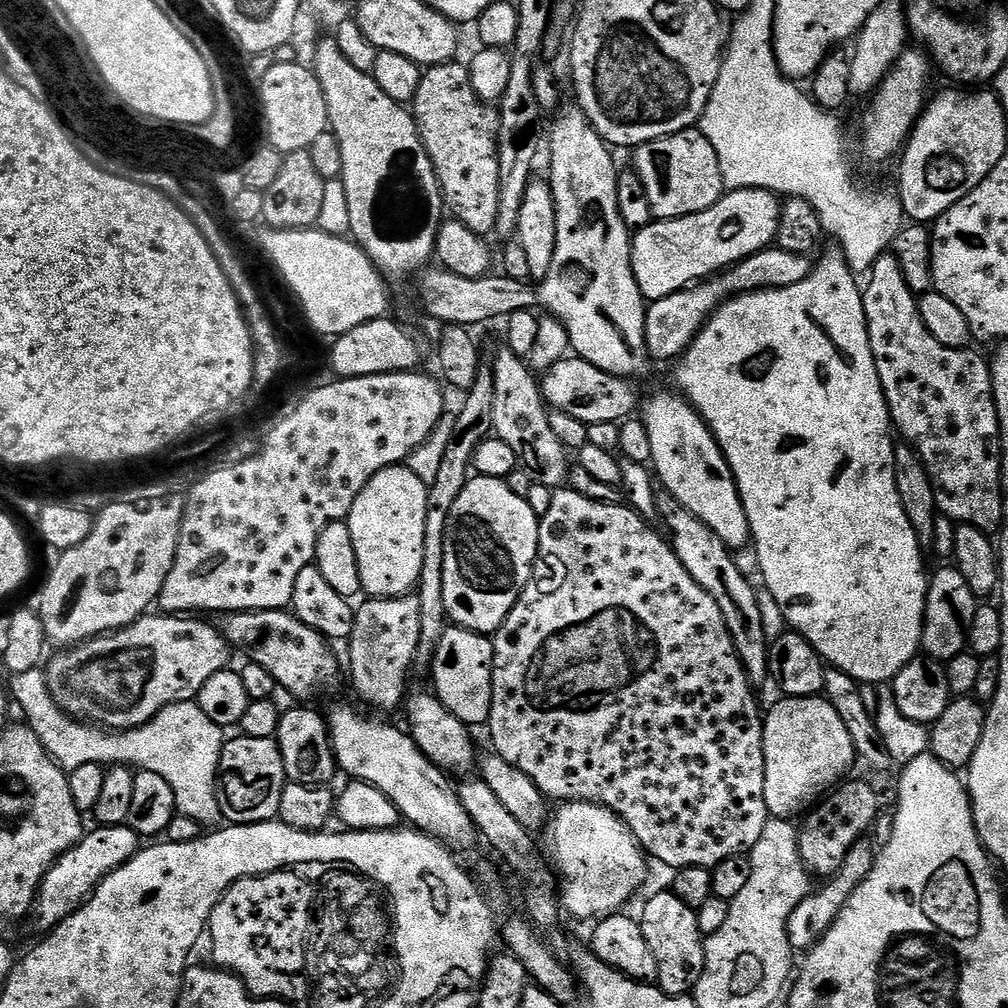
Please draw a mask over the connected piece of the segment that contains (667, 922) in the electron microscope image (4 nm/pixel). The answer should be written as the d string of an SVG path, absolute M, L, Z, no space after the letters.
M664 890L645 902L644 913L639 913L638 919L642 934L646 934L646 943L654 953L654 962L658 962L655 983L665 994L686 996L695 989L704 969L705 939L718 934L726 918L730 918L730 903L717 896L711 896L698 909L686 906L671 890Z

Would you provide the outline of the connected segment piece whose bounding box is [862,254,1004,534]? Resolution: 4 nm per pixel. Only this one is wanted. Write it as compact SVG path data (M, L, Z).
M894 254L879 256L876 264L872 267L870 275L867 277L868 285L863 285L864 309L866 310L866 322L868 323L868 337L870 338L870 350L874 354L874 362L878 366L878 378L882 382L884 397L888 403L888 413L892 416L892 423L897 433L901 432L903 439L915 448L926 466L926 474L930 474L930 482L934 486L934 498L939 515L947 516L949 520L956 524L969 524L975 528L981 528L983 532L995 533L995 528L1004 520L1004 488L1000 475L1000 419L996 413L996 403L992 393L992 369L989 361L984 360L978 353L972 352L968 348L951 348L942 346L938 338L934 338L926 330L926 322L922 322L920 305L917 293L910 290L906 278L902 275L900 259Z

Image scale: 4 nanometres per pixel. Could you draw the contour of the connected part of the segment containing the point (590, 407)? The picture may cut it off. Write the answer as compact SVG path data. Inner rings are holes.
M579 358L558 362L542 376L545 401L555 411L571 414L588 425L598 422L614 424L628 420L635 413L632 411L635 408L637 411L638 408L636 388L632 384L635 383L631 379L598 370L598 366Z

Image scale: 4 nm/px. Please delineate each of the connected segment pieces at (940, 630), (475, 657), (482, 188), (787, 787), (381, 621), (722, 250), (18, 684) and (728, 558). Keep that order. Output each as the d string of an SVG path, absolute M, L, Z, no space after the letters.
M940 566L935 573L931 573L928 582L928 597L926 598L926 606L924 607L924 629L922 630L922 652L925 657L947 662L953 660L959 652L968 648L968 631L970 630L970 622L974 622L974 614L978 607L978 597L974 594L974 590L970 590L966 578L962 578L962 574L955 566Z
M449 626L444 629L442 638L436 644L436 653L432 655L430 671L432 671L432 684L434 695L458 718L463 724L469 726L487 725L490 706L492 705L492 659L494 650L493 641L485 633L472 632L469 628Z
M449 62L434 64L423 69L418 82L418 94L412 100L410 111L420 131L420 140L428 151L430 162L440 179L440 189L444 192L447 211L457 220L461 220L474 234L487 237L495 233L498 222L498 154L496 139L498 138L498 112L491 103L478 96L470 82L470 74L463 63Z
M784 698L781 704L776 704L772 709L767 709L764 716L764 769L766 770L766 806L768 807L769 817L778 820L792 820L801 814L807 813L825 794L833 791L849 775L848 771L852 768L852 760L857 759L855 746L851 744L850 736L846 732L846 725L834 710L834 706L824 698Z
M409 594L406 596L395 596L394 598L386 598L385 600L377 600L375 598L368 598L363 601L365 604L361 608L355 609L356 617L354 618L354 630L350 634L350 638L346 641L346 648L348 648L348 664L346 660L346 668L352 671L352 680L356 683L356 688L360 691L360 696L368 704L373 704L375 711L380 714L388 714L384 712L392 712L396 707L405 703L406 697L409 695L410 687L408 688L408 671L411 670L412 664L417 663L416 651L418 650L418 642L422 638L422 614L420 613L420 597L416 594Z
M761 188L725 191L710 210L673 220L653 219L632 238L632 269L645 301L661 300L703 282L769 247L780 221L781 197Z
M40 668L15 673L11 679L10 696L15 707L17 704L24 711L25 718L23 717L23 719L26 721L27 727L32 729L38 742L42 742L42 746L64 769L65 773L71 774L74 770L78 770L78 766L98 764L101 766L127 766L133 770L159 774L170 785L170 790L174 790L174 802L179 815L194 818L194 822L198 822L201 829L204 830L215 829L224 820L216 797L216 776L220 773L220 751L223 750L226 743L226 732L214 722L210 722L210 718L206 718L206 714L202 714L199 704L190 700L181 704L171 704L159 712L153 720L142 726L109 730L68 715L50 694L48 677Z
M659 491L656 497L656 513L670 532L670 543L678 554L679 561L686 566L687 572L708 594L710 594L719 610L723 621L730 631L731 641L738 650L740 661L748 671L749 681L759 686L763 680L769 679L768 653L770 641L765 637L762 625L762 614L759 613L757 589L744 576L739 566L732 560L731 549L725 546L718 534L684 506L669 492Z

